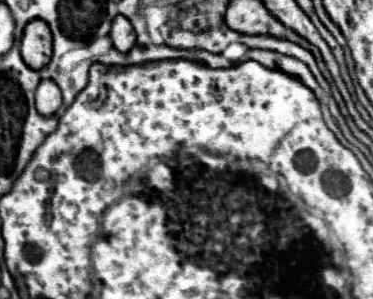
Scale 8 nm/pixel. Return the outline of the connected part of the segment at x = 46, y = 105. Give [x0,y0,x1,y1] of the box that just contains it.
[35,80,61,118]

